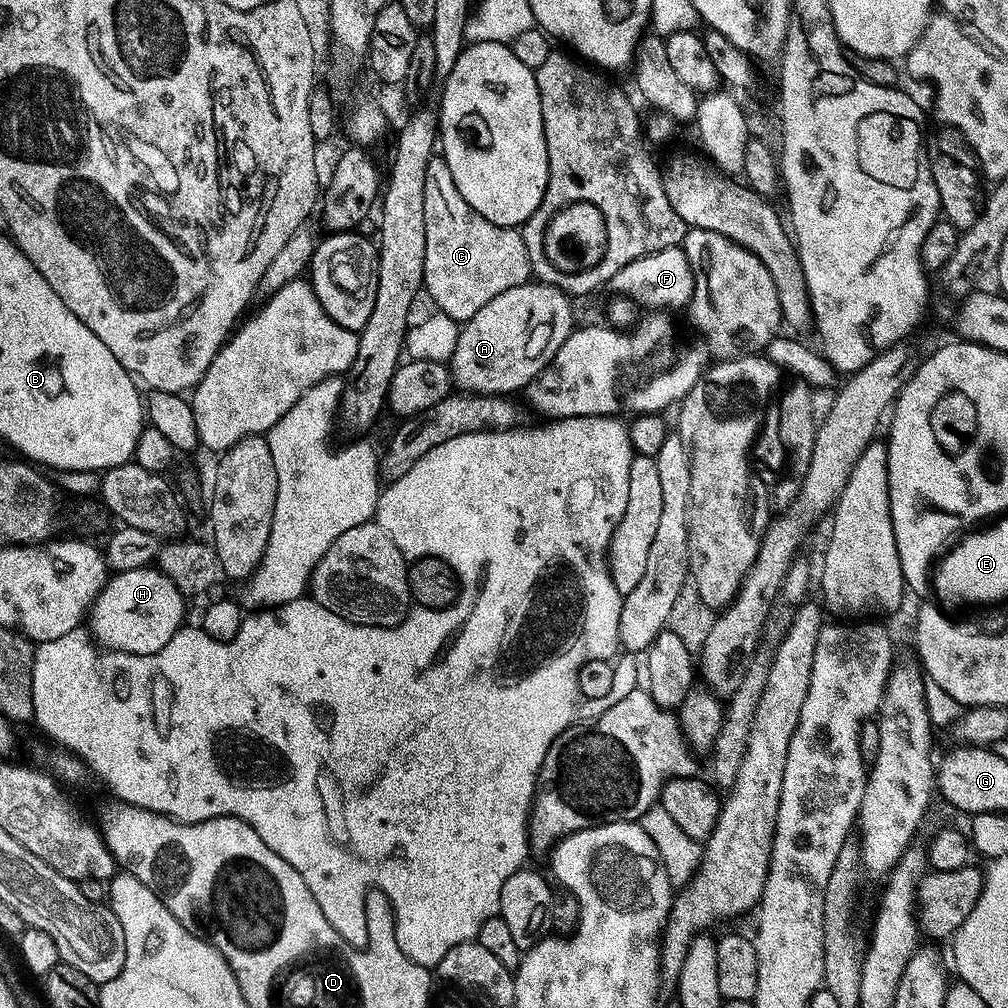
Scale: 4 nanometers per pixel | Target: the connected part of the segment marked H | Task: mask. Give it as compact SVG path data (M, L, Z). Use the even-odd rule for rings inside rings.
M159 567L126 570L115 573L105 584L92 604L86 624L91 639L101 649L149 656L160 652L162 646L166 646L166 642L170 642L170 638L180 631L185 623L184 603L184 593L174 586L170 578L166 578Z

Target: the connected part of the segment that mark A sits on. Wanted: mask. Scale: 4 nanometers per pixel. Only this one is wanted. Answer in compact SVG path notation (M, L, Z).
M529 282L527 284L519 284L518 286L510 286L510 290L502 290L502 294L494 294L494 298L490 298L490 302L486 302L486 306L482 306L482 310L478 310L478 314L474 314L474 318L463 321L460 333L458 334L458 342L454 346L454 354L450 361L450 380L453 385L456 384L461 393L471 394L473 396L500 396L503 394L516 394L519 390L527 389L528 383L545 368L550 361L556 357L556 352L562 346L562 342L573 332L574 323L572 324L572 304L563 292L559 292L551 284L542 284L539 282Z

